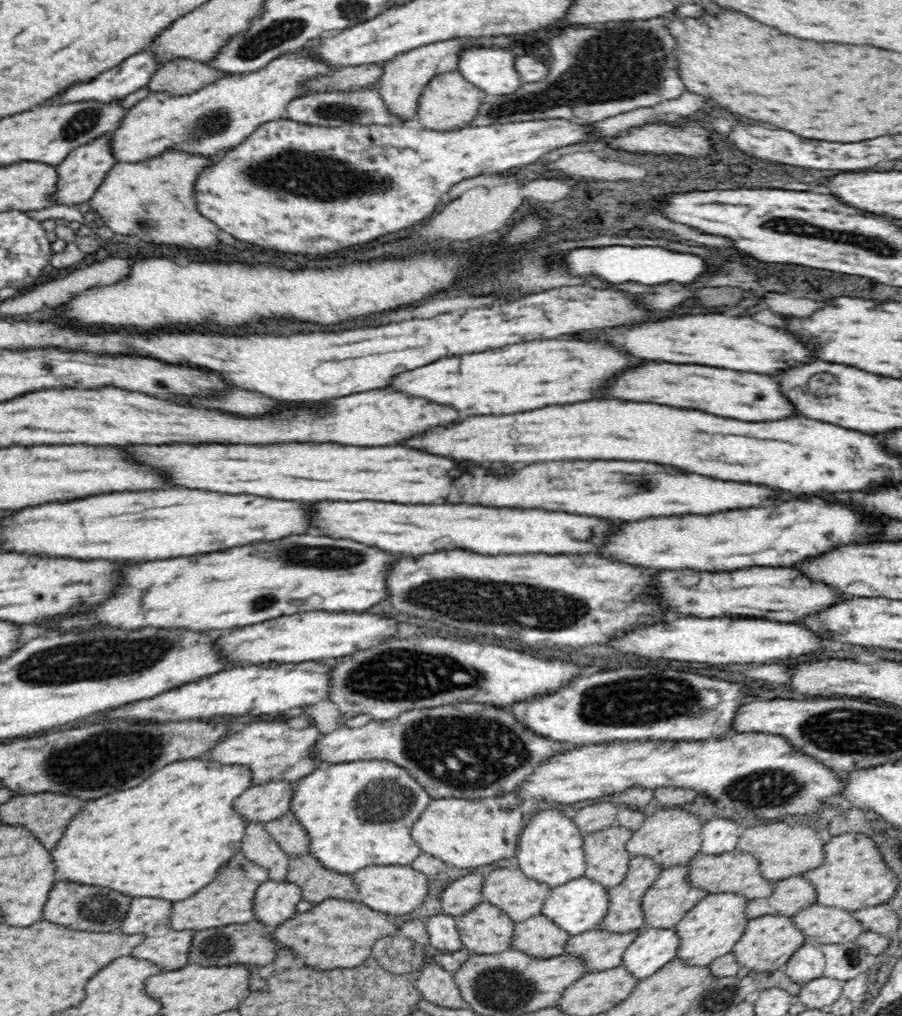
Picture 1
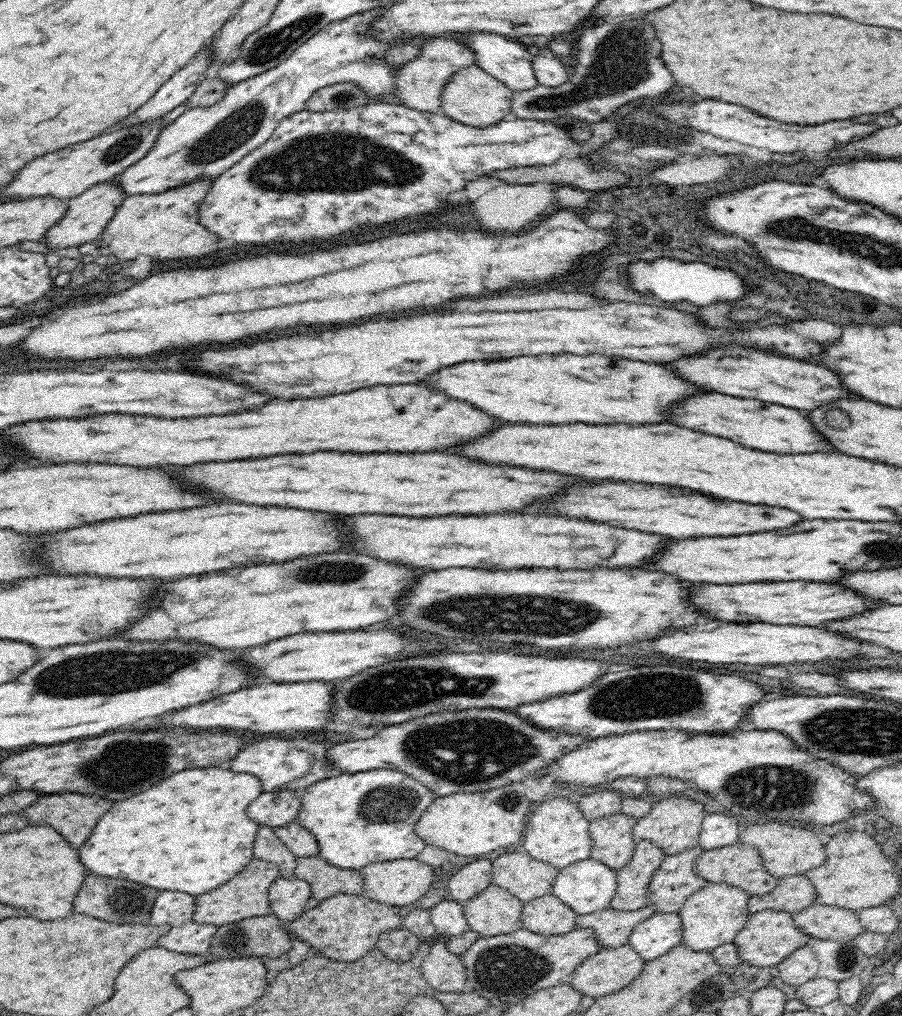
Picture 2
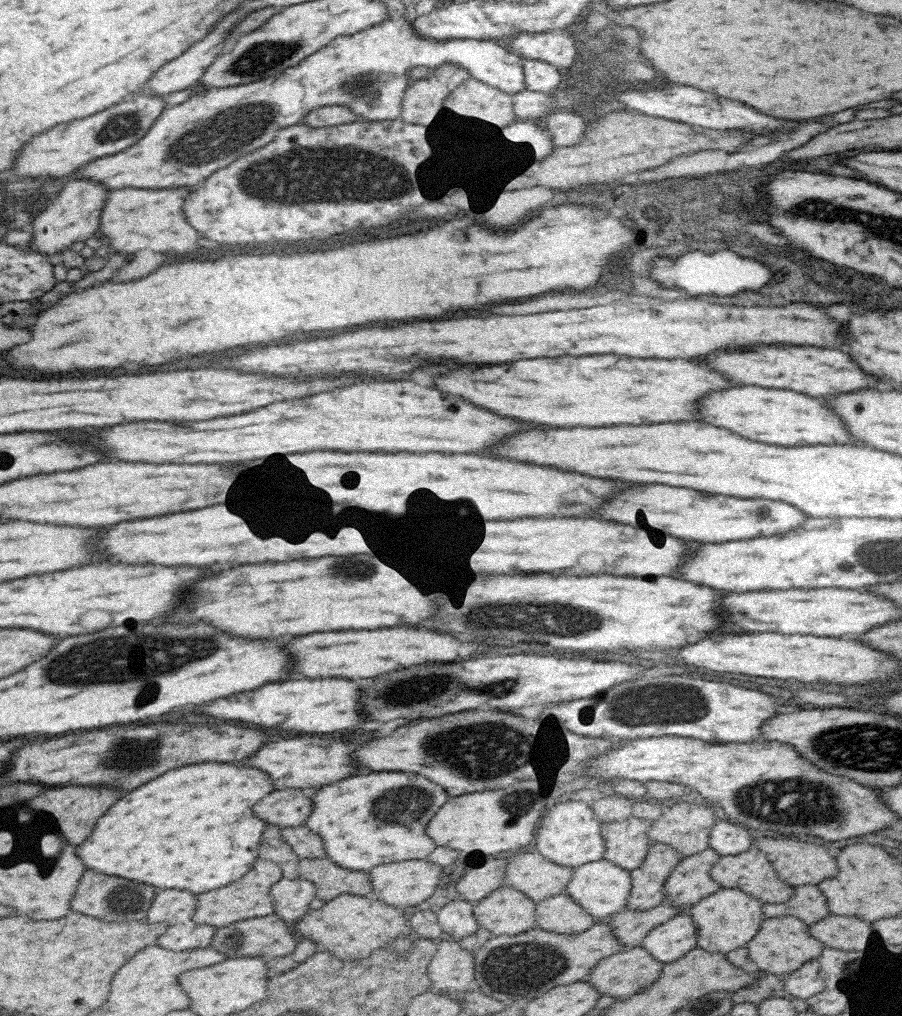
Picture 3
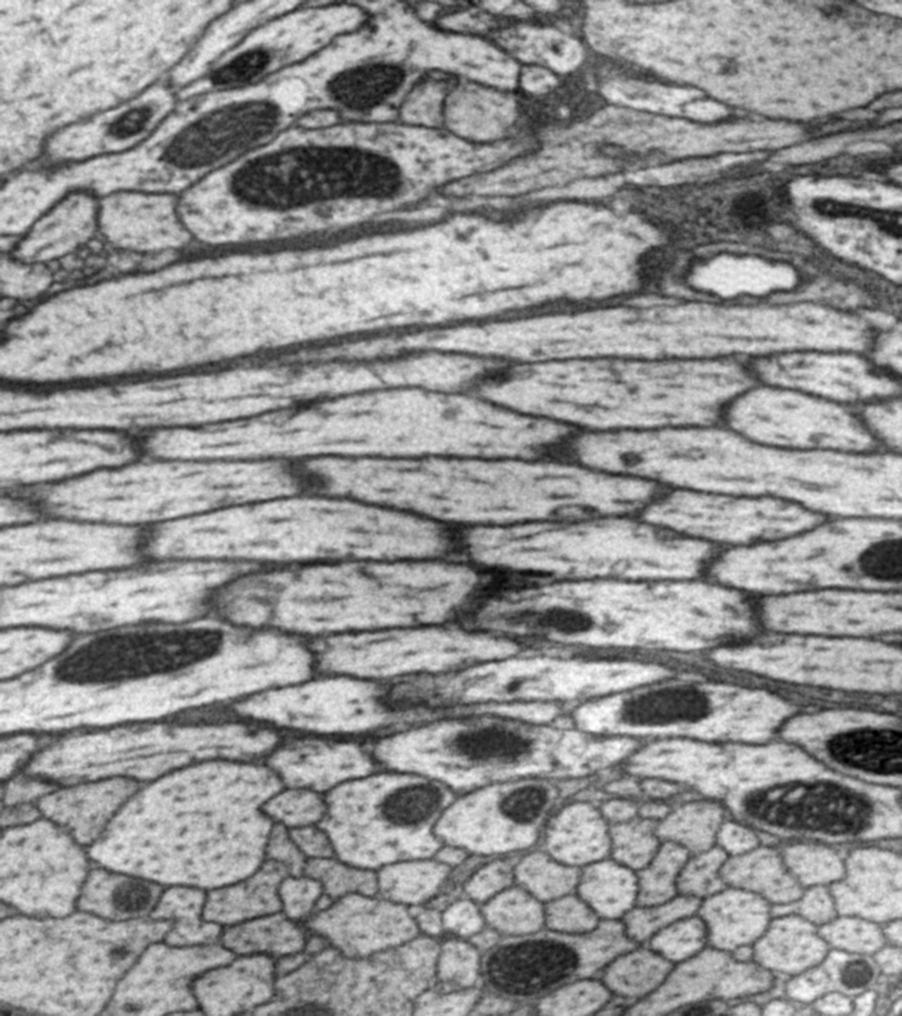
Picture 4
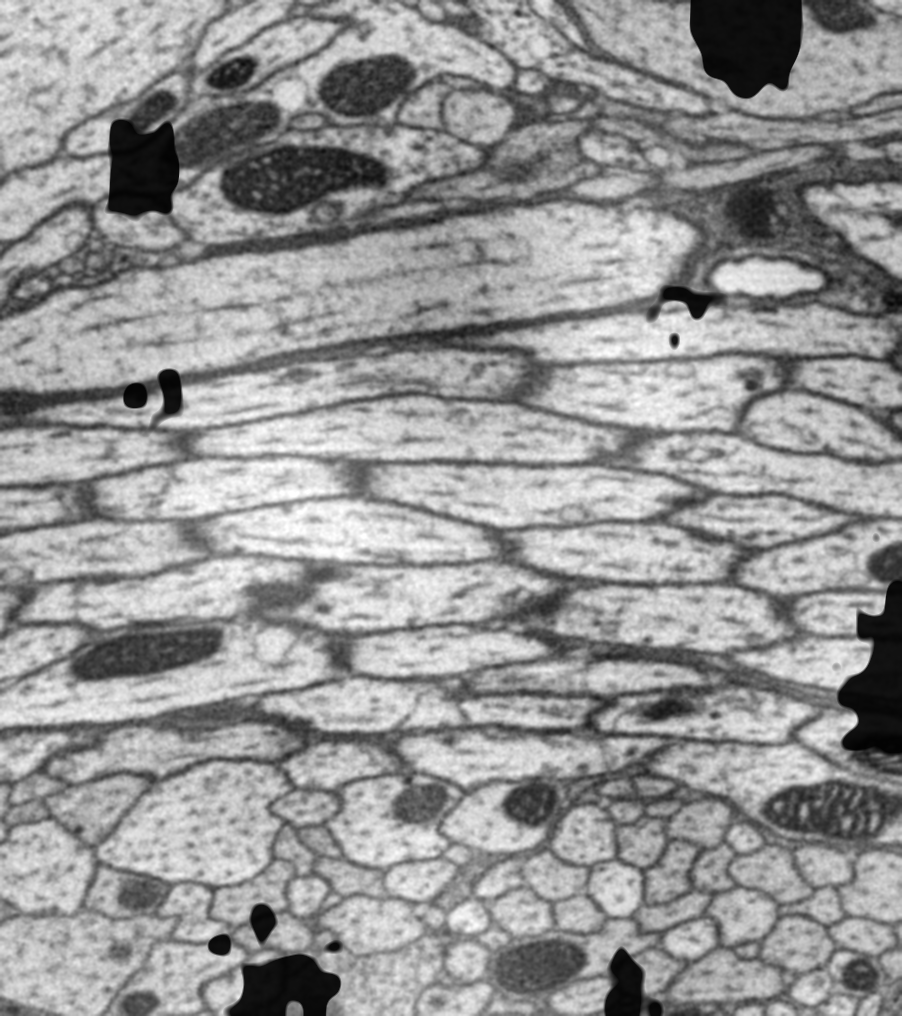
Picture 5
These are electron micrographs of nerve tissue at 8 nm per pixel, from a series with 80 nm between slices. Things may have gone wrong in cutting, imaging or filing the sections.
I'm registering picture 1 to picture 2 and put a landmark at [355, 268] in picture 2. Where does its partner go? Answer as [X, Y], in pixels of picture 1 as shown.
[345, 282]

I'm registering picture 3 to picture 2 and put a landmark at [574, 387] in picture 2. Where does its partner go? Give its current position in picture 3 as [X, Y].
[567, 387]

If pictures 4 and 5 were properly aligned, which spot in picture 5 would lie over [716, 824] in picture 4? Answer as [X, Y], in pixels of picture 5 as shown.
[716, 824]

